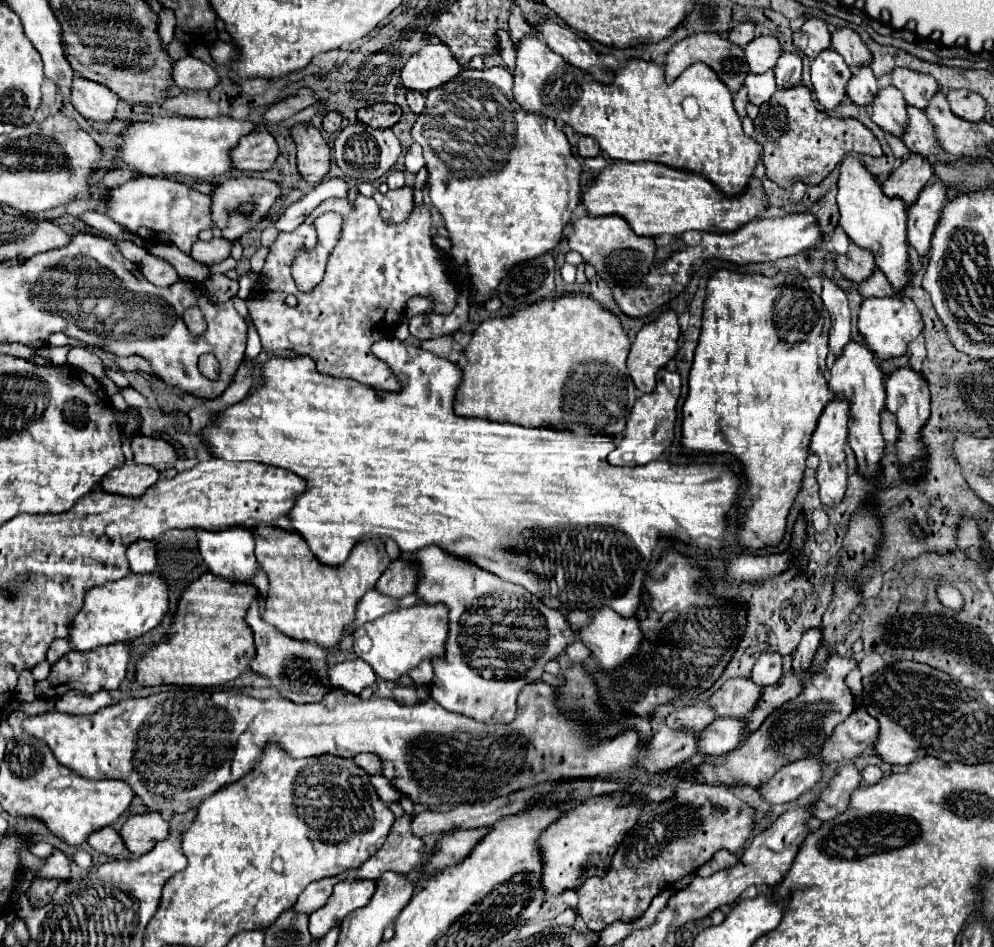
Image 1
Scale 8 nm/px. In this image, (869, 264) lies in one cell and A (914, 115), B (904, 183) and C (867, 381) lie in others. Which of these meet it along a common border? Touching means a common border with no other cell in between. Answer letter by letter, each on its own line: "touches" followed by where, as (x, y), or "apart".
A: apart
B: apart
C: apart

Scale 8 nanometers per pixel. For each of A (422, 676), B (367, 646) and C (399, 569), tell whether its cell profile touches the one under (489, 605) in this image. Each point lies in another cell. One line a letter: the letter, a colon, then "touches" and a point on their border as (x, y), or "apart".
A: touches (433, 672)
B: touches (448, 625)
C: touches (417, 569)

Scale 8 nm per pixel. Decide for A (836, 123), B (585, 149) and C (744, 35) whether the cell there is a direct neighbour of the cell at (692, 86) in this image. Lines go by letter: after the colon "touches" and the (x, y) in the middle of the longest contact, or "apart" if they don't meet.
A: touches (760, 145)
B: touches (593, 138)
C: apart

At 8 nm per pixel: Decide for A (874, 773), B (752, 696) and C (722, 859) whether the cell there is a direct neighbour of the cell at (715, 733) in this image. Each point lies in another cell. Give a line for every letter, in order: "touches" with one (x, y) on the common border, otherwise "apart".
A: apart
B: touches (731, 715)
C: apart

